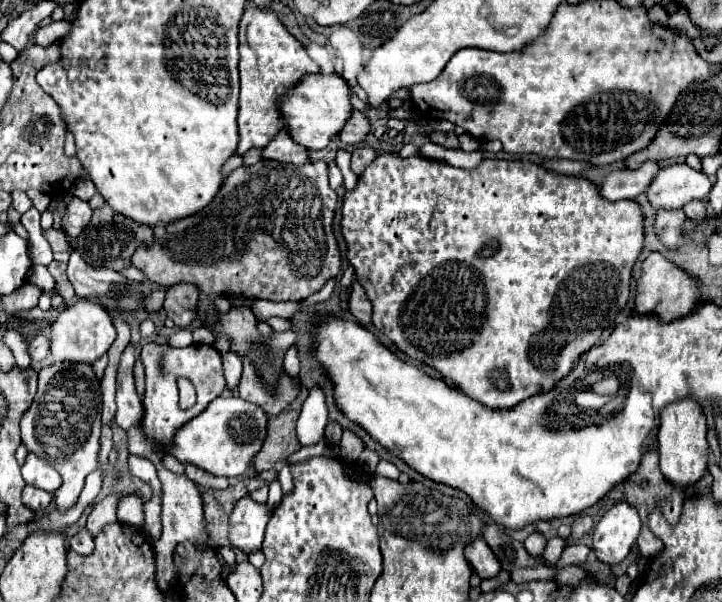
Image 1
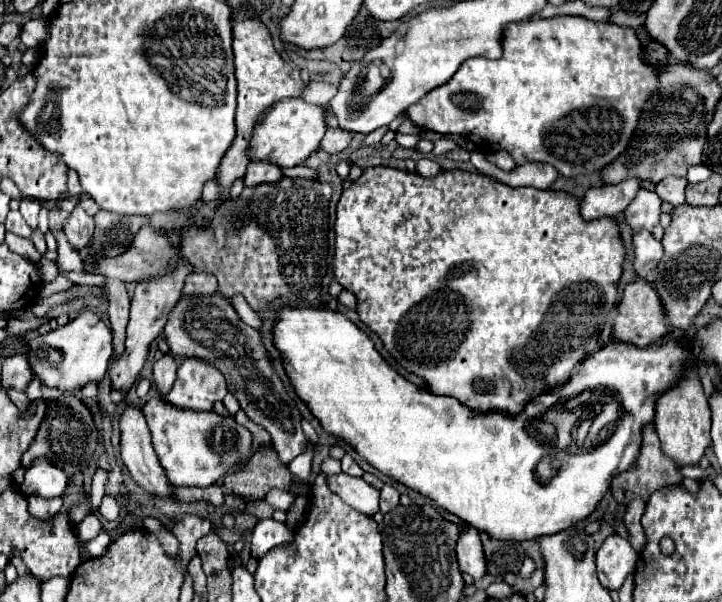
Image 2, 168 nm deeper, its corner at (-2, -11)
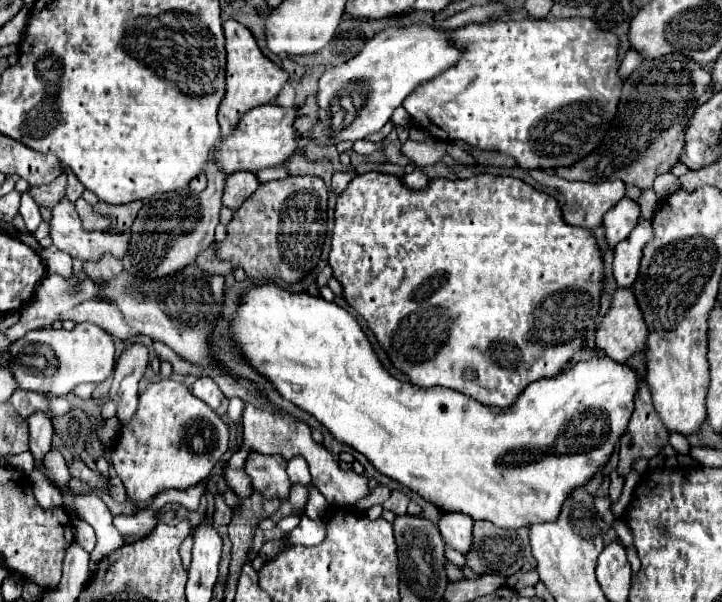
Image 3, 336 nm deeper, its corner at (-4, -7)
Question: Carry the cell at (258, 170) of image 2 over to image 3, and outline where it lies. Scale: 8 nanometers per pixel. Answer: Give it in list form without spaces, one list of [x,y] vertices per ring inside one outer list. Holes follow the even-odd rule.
[[[235,172],[225,180],[223,206],[237,210],[259,188],[259,180],[251,172]]]

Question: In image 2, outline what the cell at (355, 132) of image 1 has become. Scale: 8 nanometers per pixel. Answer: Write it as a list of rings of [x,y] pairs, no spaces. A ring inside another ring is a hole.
[[[329,110],[329,112],[327,112],[327,124],[329,124],[329,128],[327,128],[327,132],[325,132],[323,140],[321,140],[321,150],[329,152],[329,154],[339,154],[341,150],[345,150],[345,148],[349,146],[349,142],[351,142],[351,138],[353,138],[353,132],[339,128],[339,126],[335,124],[335,120],[337,120],[337,118],[335,118],[333,112]]]

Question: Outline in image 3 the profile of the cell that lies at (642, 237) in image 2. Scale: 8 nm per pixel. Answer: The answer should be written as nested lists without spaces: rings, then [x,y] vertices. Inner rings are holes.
[[[641,220],[627,240],[615,246],[615,260],[613,260],[613,278],[619,288],[629,288],[633,284],[633,278],[637,276],[637,262],[641,258],[643,244],[649,242],[649,236],[653,236],[651,222]]]

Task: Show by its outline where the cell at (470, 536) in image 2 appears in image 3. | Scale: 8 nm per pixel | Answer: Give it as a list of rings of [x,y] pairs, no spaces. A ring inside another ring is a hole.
[[[443,512],[437,524],[443,540],[457,552],[465,554],[473,538],[473,520],[463,512]]]

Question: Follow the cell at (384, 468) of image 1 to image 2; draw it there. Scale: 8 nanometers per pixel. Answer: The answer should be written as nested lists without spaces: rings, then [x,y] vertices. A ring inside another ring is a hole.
[[[383,484],[383,488],[381,488],[381,502],[379,502],[381,512],[385,514],[391,508],[395,508],[397,504],[399,504],[399,492],[391,484]]]

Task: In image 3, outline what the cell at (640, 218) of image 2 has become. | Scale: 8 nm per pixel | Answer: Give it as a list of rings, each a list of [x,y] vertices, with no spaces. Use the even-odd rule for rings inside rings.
[[[623,198],[621,202],[617,202],[603,218],[607,244],[611,248],[617,246],[621,240],[625,240],[629,236],[629,232],[635,228],[637,222],[639,222],[637,202],[629,200],[629,198]]]

